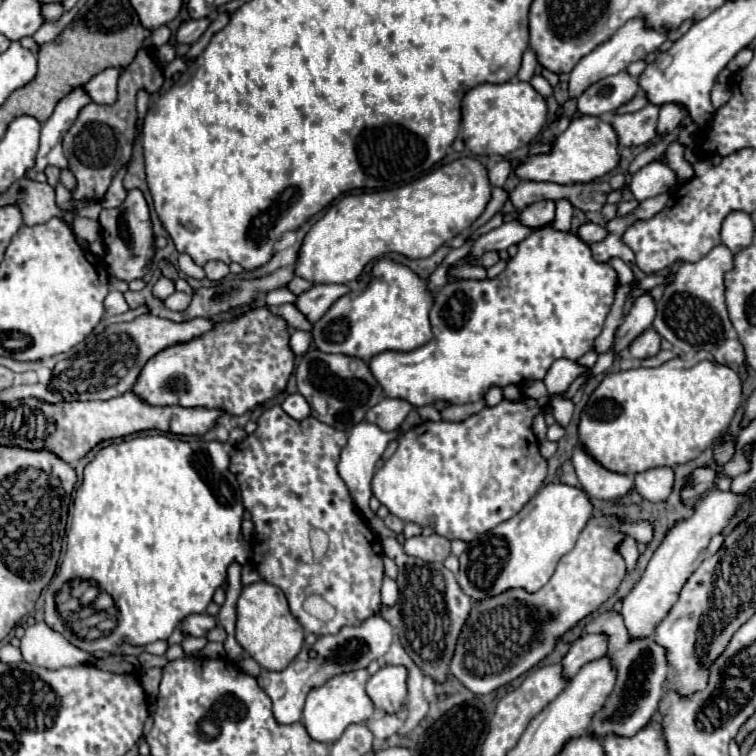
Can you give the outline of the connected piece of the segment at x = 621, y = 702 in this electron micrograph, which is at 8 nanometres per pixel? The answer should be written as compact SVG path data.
M604 612L588 622L586 632L608 634L608 656L610 662L614 662L614 670L618 670L614 694L610 694L606 706L602 706L602 710L598 710L598 714L594 714L594 718L590 720L590 734L600 742L610 734L620 738L632 738L634 734L638 734L638 730L646 728L652 722L652 716L658 710L658 702L662 698L666 674L670 668L666 666L666 650L662 650L662 646L658 646L654 638L630 638L630 634L626 634L622 616L614 612Z

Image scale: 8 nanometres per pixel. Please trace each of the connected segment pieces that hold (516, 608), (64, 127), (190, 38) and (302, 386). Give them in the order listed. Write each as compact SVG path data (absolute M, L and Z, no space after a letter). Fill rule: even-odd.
M606 514L592 516L584 526L574 550L560 558L550 582L542 590L536 590L536 592L506 590L502 594L496 594L494 598L476 600L472 604L466 624L460 630L454 658L450 660L450 674L474 694L490 694L496 688L522 676L540 660L544 660L548 654L552 654L556 640L564 636L568 630L572 630L582 618L596 612L608 598L612 598L622 578L626 576L626 564L618 552L618 546L624 540L620 526L622 526L622 520L616 516L606 516Z
M78 86L56 104L54 114L42 124L40 150L38 150L36 166L32 172L42 172L48 164L54 164L58 168L68 168L68 160L62 152L62 138L68 132L68 128L74 124L74 120L78 118L78 112L90 102L92 98L84 90L84 86Z
M210 18L188 20L188 22L184 22L184 24L176 30L174 38L176 38L178 44L194 44L194 42L204 34L204 30L208 28L208 24L210 24Z
M312 348L302 356L296 366L296 382L298 392L312 408L312 416L344 432L350 432L350 428L356 426L364 414L384 398L380 384L364 360L350 358L346 354L322 354L318 348Z

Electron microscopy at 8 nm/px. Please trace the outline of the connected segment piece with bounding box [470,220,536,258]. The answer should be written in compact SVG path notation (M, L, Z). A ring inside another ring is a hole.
M512 220L512 222L504 222L500 228L496 230L490 230L488 234L480 236L472 250L470 250L470 258L480 258L484 252L488 250L496 250L496 252L502 252L502 250L508 250L510 246L522 242L526 236L530 236L536 228L528 228L528 226L522 226L522 222L518 220Z

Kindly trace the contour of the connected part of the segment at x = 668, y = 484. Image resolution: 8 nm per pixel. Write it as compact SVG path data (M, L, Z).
M650 468L642 474L636 474L634 486L638 494L650 502L662 502L672 492L674 472L672 468Z

